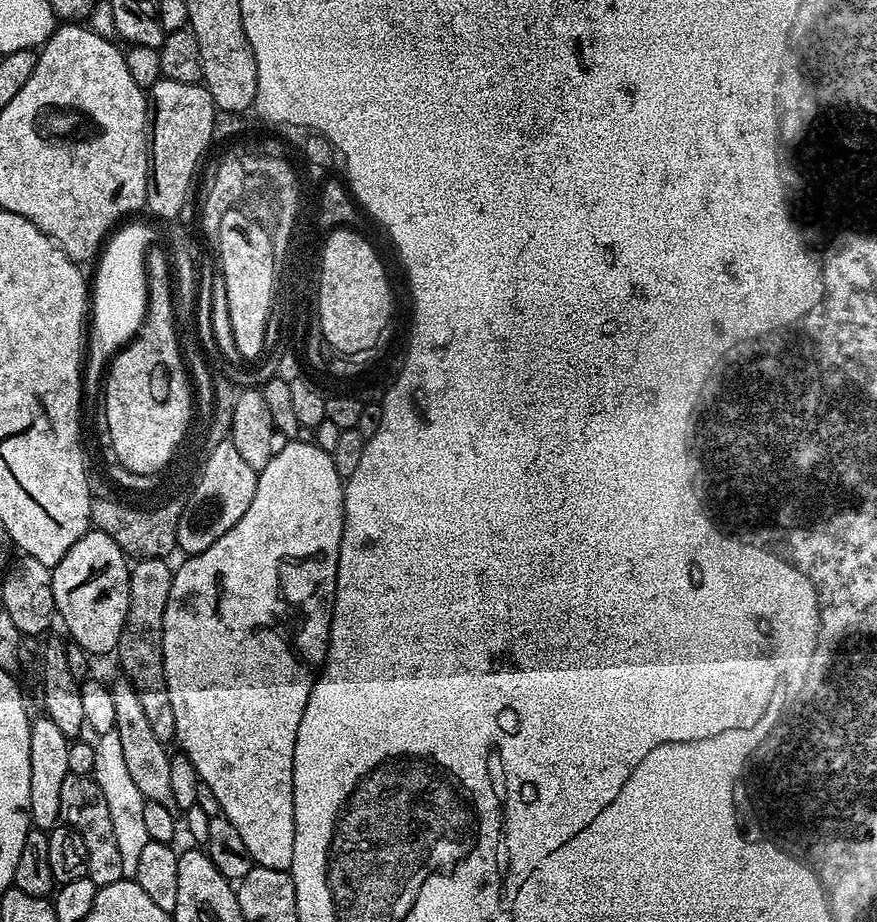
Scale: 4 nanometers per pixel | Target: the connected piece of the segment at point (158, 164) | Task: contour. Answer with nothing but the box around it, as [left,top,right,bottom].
[146,78,218,220]

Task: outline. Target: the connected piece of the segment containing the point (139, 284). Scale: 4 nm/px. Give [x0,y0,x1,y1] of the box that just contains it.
[82,224,153,397]

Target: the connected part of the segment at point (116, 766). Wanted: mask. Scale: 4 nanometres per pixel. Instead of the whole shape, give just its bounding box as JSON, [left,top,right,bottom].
[91,731,149,878]

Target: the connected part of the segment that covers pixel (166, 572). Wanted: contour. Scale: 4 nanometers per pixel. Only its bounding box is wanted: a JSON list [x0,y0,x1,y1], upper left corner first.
[115,556,176,742]

